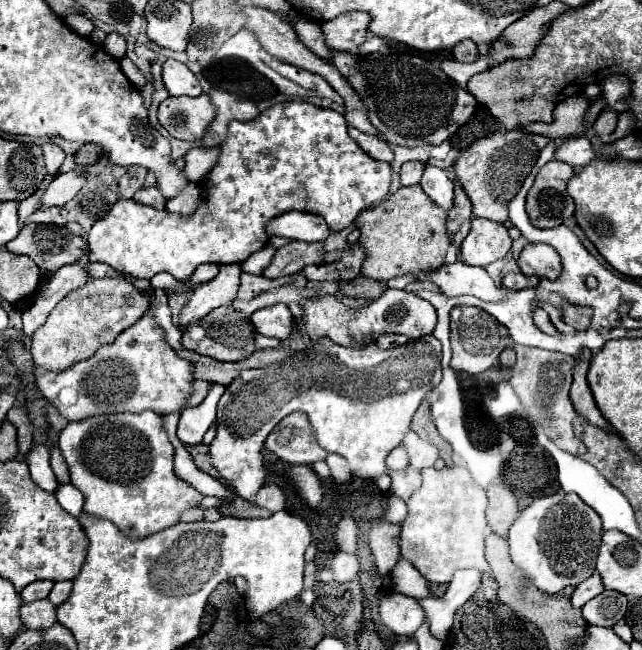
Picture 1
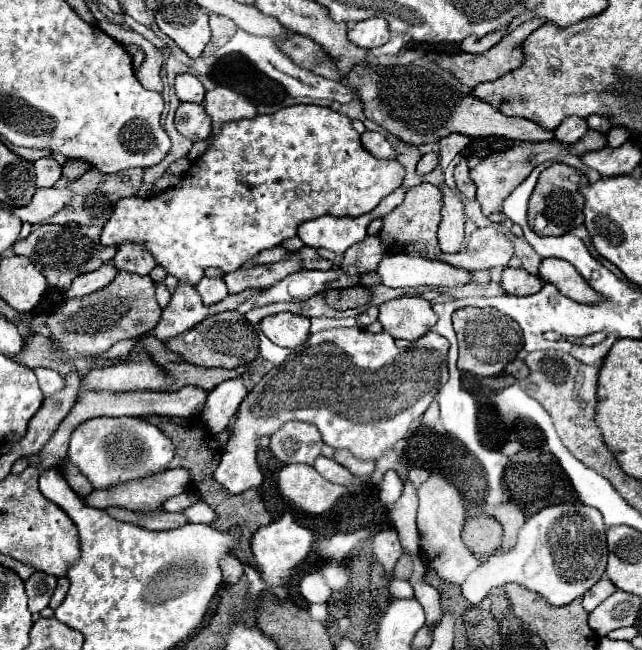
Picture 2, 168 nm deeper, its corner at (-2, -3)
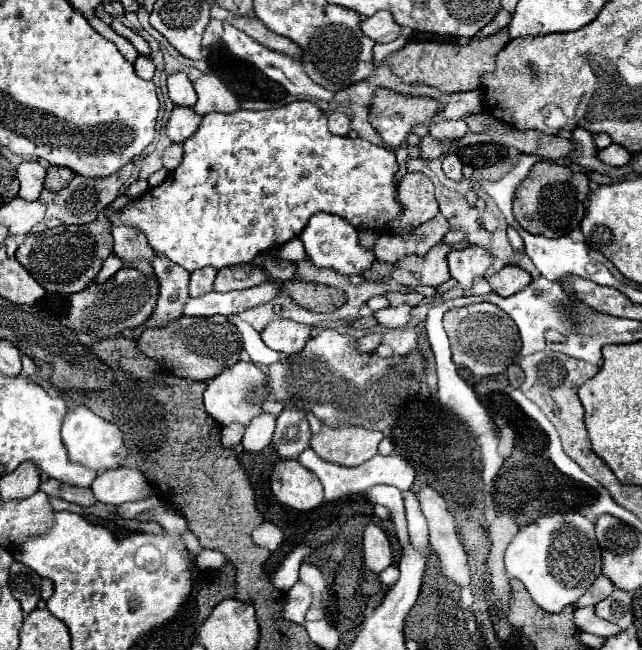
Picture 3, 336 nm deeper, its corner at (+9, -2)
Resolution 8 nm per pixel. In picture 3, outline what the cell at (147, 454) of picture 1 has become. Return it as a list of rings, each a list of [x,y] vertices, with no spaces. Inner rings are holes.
[[[80,406],[64,416],[62,422],[62,442],[68,450],[68,456],[72,462],[82,464],[94,472],[118,468],[120,462],[128,456],[128,448],[124,444],[124,434],[116,424],[110,424],[108,420],[102,420],[86,406]]]

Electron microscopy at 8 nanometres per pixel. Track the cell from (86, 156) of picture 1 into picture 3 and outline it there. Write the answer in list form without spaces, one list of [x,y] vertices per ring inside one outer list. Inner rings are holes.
[[[48,166],[48,174],[46,174],[46,188],[48,190],[60,190],[64,188],[74,176],[74,170],[68,168],[60,168],[60,166]]]

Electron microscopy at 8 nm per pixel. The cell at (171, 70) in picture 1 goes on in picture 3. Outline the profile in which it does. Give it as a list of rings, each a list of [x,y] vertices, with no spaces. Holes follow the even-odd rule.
[[[184,72],[168,76],[168,96],[176,106],[194,106],[196,104],[196,92]]]

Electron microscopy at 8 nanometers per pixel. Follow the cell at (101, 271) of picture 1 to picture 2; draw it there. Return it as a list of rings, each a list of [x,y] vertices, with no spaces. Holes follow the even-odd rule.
[[[127,243],[117,249],[117,255],[113,259],[115,267],[119,271],[131,271],[137,275],[149,275],[155,265],[155,259],[147,251],[143,243]]]

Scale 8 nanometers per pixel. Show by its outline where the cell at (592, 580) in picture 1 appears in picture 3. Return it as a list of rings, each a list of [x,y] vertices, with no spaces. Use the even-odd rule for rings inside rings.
[[[598,576],[596,582],[588,588],[588,592],[576,602],[578,608],[584,606],[596,606],[600,600],[604,600],[606,596],[610,596],[614,592],[614,584],[610,584],[610,580],[606,576]]]

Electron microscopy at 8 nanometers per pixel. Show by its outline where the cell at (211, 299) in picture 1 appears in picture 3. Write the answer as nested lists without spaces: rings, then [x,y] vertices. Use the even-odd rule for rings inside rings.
[[[202,268],[192,272],[190,276],[190,296],[204,296],[208,292],[214,290],[214,278],[216,278],[216,270],[214,268]]]

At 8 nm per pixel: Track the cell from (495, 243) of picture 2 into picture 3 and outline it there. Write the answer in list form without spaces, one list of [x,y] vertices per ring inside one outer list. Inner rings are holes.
[[[470,244],[466,248],[452,248],[448,252],[448,266],[450,266],[450,274],[452,278],[458,280],[458,284],[468,290],[472,286],[472,280],[476,276],[484,276],[488,266],[492,262],[492,254],[478,246],[478,244]]]

